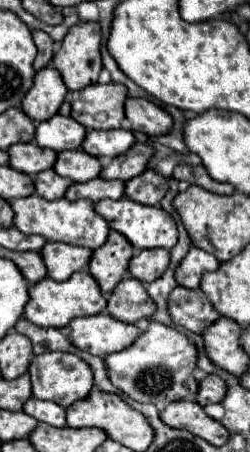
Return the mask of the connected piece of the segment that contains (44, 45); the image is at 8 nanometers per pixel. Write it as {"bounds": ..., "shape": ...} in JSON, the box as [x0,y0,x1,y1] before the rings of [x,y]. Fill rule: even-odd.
{"bounds":[32,30,54,70],"shape":[[[34,30],[32,36],[34,36],[34,44],[38,48],[38,56],[34,60],[34,68],[40,70],[40,68],[46,68],[52,62],[52,56],[54,56],[54,40],[44,30]]]}

